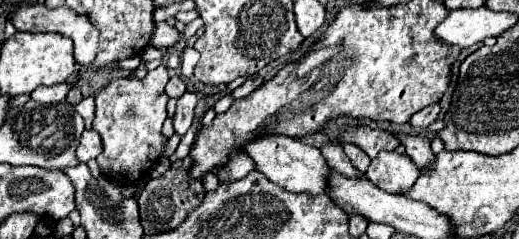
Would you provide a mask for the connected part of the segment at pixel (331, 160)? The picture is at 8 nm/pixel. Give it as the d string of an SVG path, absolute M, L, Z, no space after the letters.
M336 142L324 144L324 146L320 148L320 152L322 152L322 156L326 158L326 164L328 164L330 168L334 168L336 172L342 172L344 176L356 176L356 174L358 174L358 170L350 164L350 160L348 160L348 156L344 154L344 150L342 150L340 144L336 144Z

